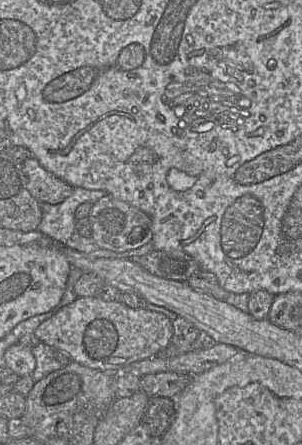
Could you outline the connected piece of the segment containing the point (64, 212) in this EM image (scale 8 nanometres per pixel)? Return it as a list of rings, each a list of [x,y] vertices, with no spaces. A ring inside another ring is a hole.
[[[73,187],[71,194],[61,203],[58,204],[48,204],[41,203],[42,208],[42,219],[37,227],[41,233],[47,236],[54,244],[58,246],[67,246],[79,252],[89,254],[97,258],[109,258],[109,259],[136,259],[143,256],[153,250],[153,243],[150,241],[139,248],[128,250],[125,252],[114,252],[110,250],[105,250],[98,247],[93,239],[90,237],[81,236],[75,226],[74,213],[76,208],[84,202],[96,203],[102,197],[106,196],[106,192],[102,190],[90,190],[82,187]]]

